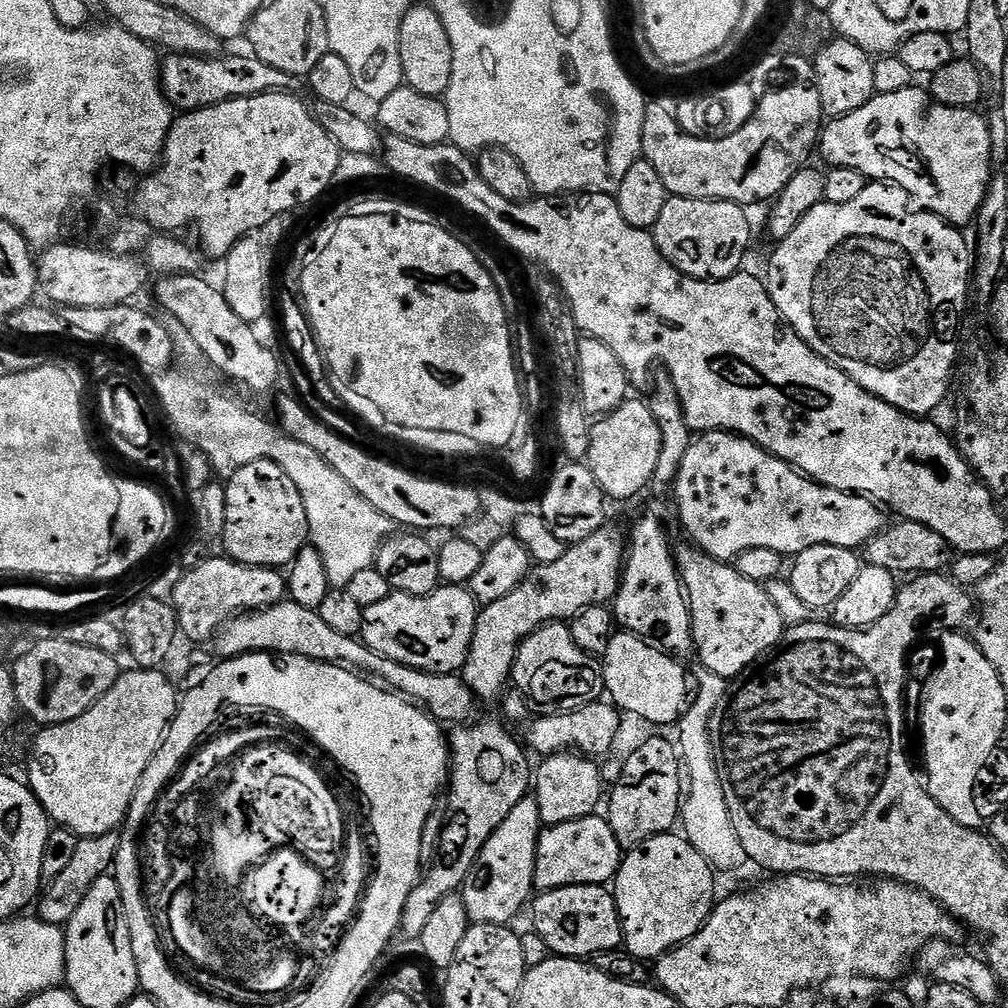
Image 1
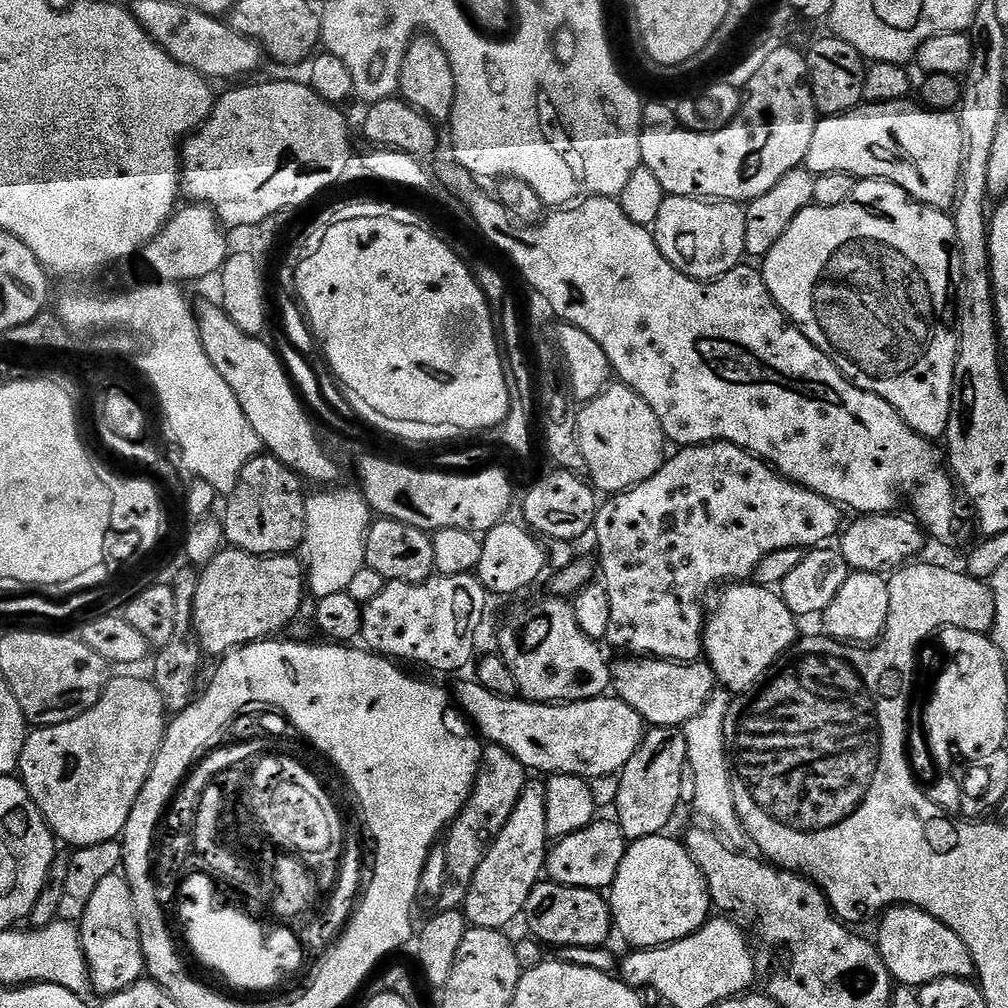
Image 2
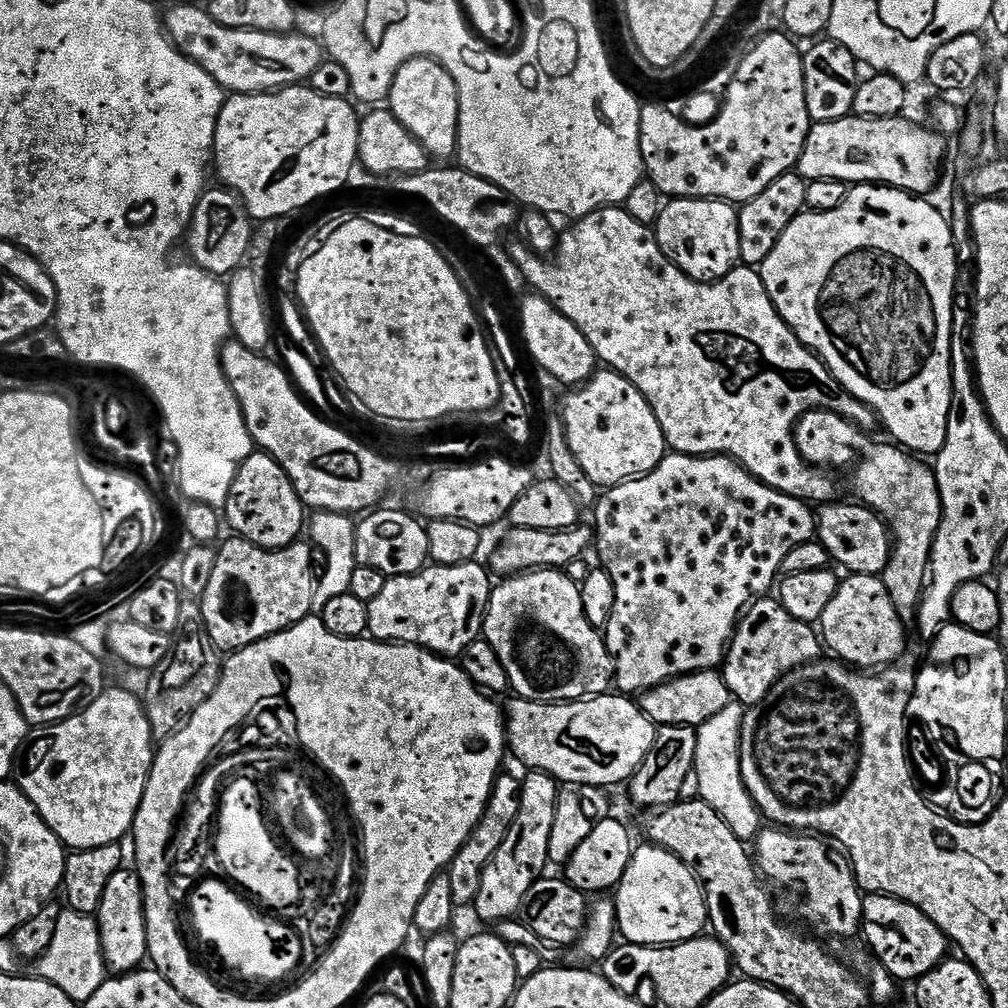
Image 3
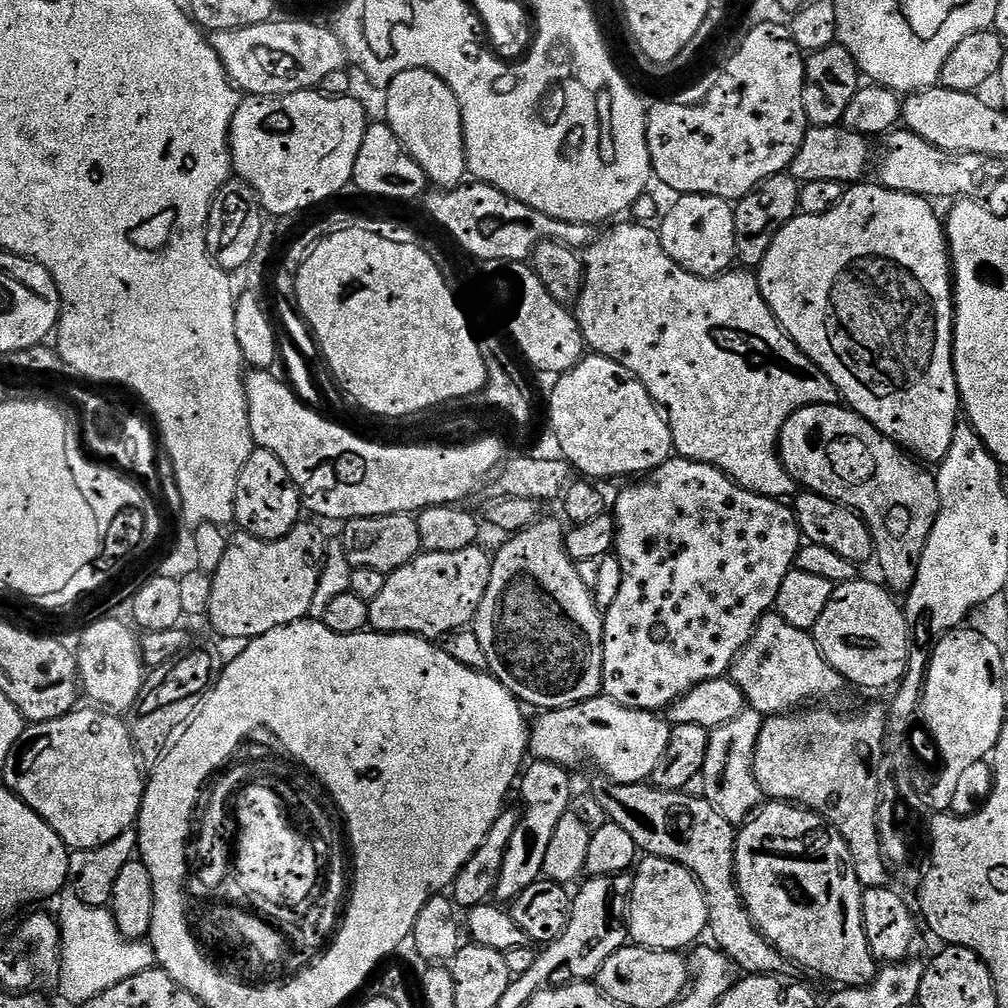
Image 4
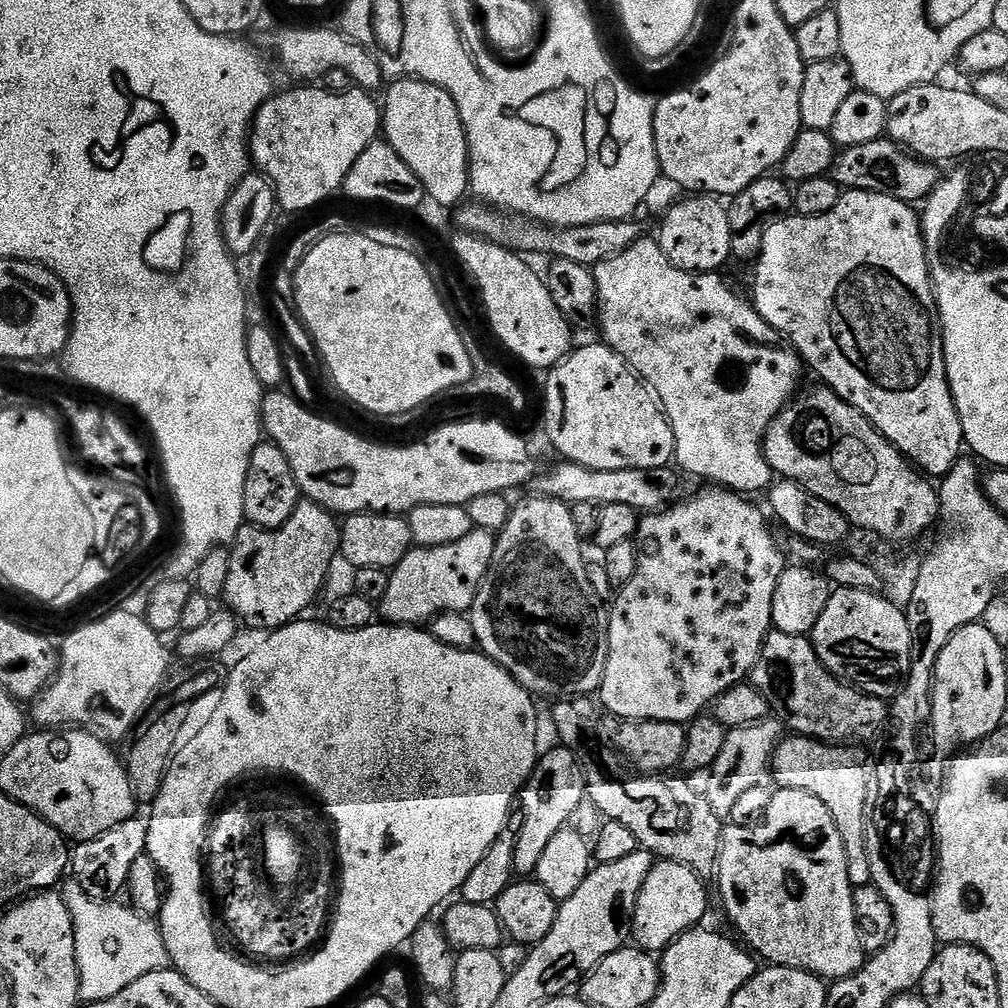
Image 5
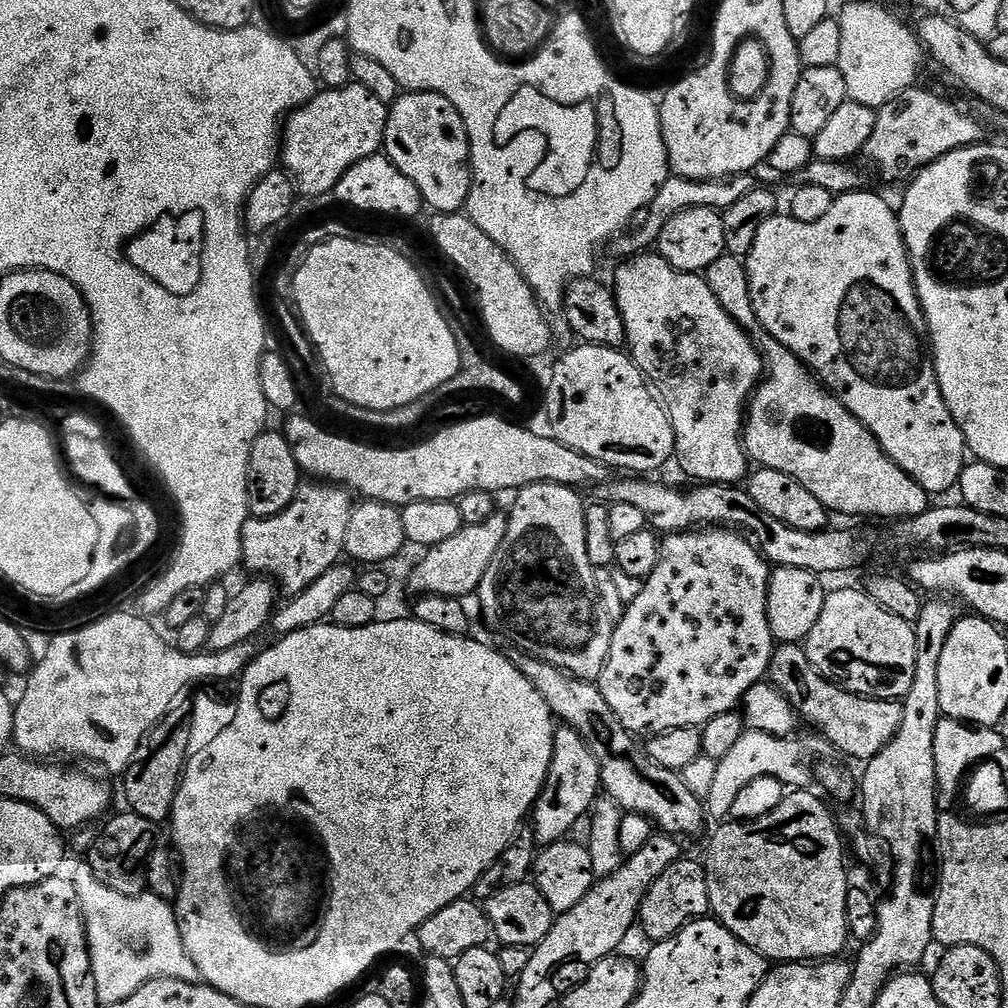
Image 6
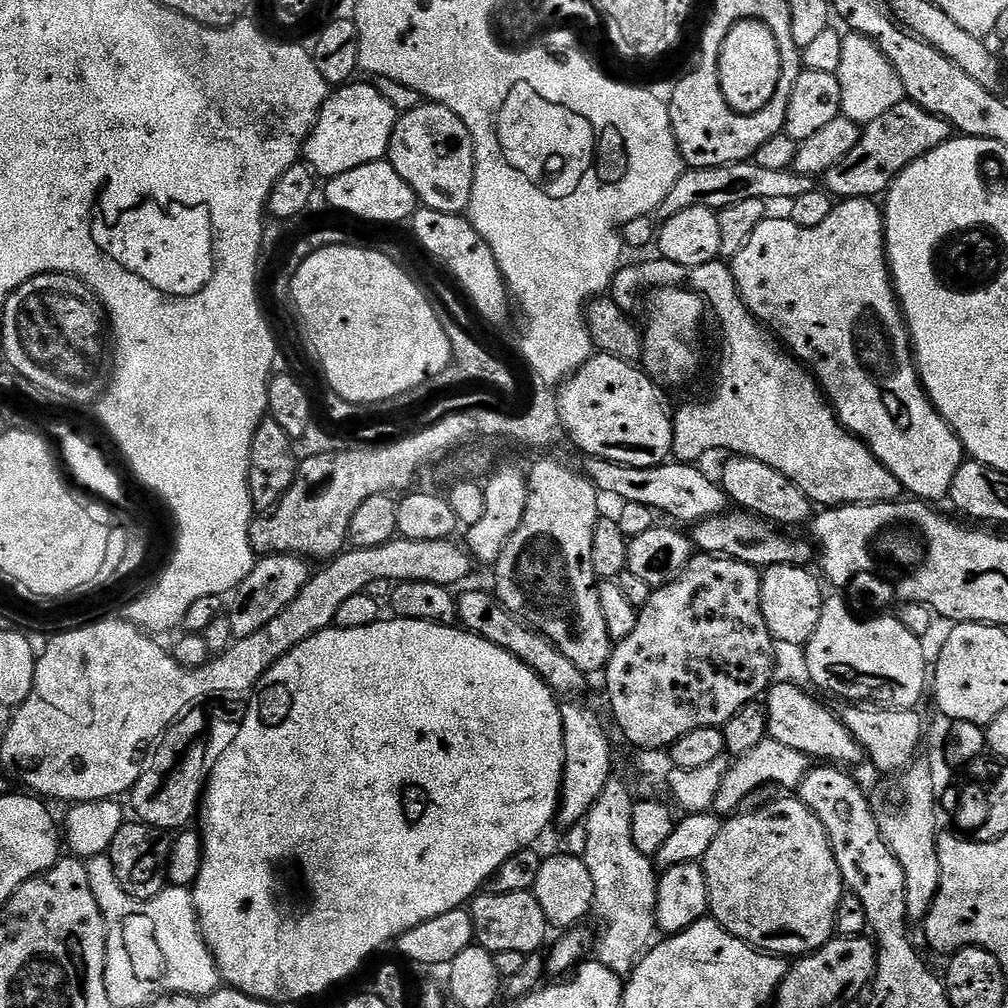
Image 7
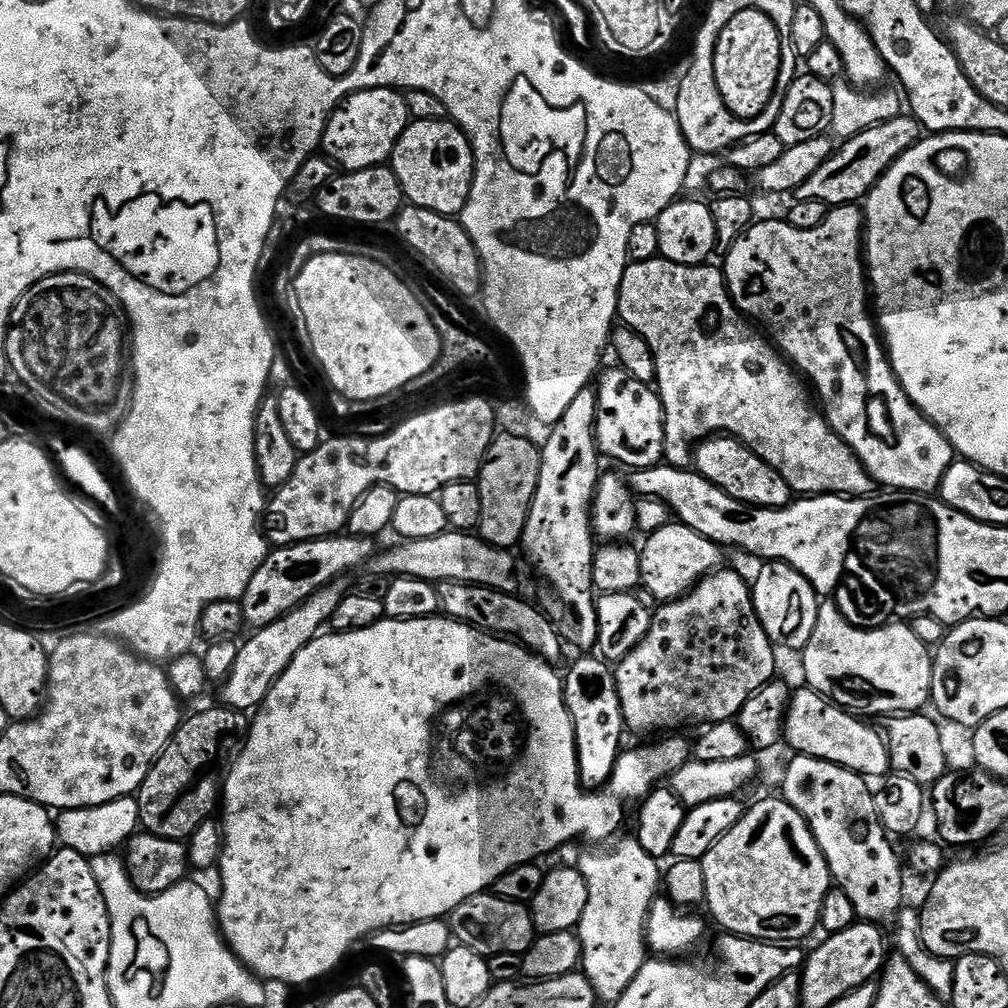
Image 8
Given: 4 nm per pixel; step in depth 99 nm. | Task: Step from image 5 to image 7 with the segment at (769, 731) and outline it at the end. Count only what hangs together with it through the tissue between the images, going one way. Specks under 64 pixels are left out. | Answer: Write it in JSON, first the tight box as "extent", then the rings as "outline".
{"extent":[715,738,813,818],"outline":[[[766,738],[746,754],[731,761],[726,778],[722,780],[722,786],[718,790],[715,815],[728,818],[739,813],[745,807],[744,800],[750,799],[759,788],[764,788],[767,784],[777,784],[780,788],[792,790],[799,789],[805,774],[811,772],[813,767],[813,757],[804,756],[798,750],[790,750],[790,746],[782,746],[782,742]]]}

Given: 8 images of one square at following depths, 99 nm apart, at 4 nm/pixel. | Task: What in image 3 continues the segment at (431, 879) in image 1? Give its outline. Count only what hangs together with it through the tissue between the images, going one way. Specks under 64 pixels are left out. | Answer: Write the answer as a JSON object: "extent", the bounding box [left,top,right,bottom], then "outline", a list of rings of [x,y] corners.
{"extent":[446,774,521,906],"outline":[[[507,774],[497,776],[484,816],[462,846],[462,850],[458,850],[458,854],[448,865],[446,875],[450,878],[454,902],[458,906],[475,905],[478,886],[482,886],[482,874],[486,870],[486,866],[490,866],[494,854],[498,854],[498,846],[502,846],[502,842],[506,842],[506,834],[510,834],[510,826],[514,826],[514,818],[518,818],[521,787],[519,779],[515,780],[514,777],[507,776]]]}

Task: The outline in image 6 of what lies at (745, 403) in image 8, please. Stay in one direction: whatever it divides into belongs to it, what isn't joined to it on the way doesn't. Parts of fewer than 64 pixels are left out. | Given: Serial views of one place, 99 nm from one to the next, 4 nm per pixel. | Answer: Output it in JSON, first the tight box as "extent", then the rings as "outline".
{"extent":[706,255,930,518],"outline":[[[723,255],[718,258],[718,262],[714,262],[706,270],[706,279],[710,290],[714,290],[714,294],[718,298],[718,302],[722,302],[722,310],[726,310],[726,314],[730,314],[730,318],[734,318],[744,327],[745,332],[751,336],[752,341],[756,343],[756,347],[760,349],[761,356],[769,365],[776,364],[776,369],[767,373],[766,379],[757,387],[751,401],[750,407],[746,412],[746,423],[742,433],[744,437],[744,451],[748,454],[748,459],[753,465],[769,468],[770,470],[782,470],[782,474],[790,474],[790,478],[794,478],[794,482],[802,482],[802,486],[806,486],[806,490],[810,490],[810,494],[814,494],[814,498],[818,498],[818,502],[822,502],[822,506],[828,508],[829,513],[836,514],[841,512],[844,516],[896,516],[892,518],[911,518],[922,514],[930,506],[930,493],[922,486],[918,486],[918,482],[914,482],[914,478],[910,478],[910,474],[906,474],[906,470],[902,470],[893,460],[880,449],[880,444],[874,438],[874,434],[870,434],[870,430],[858,418],[854,418],[854,414],[850,414],[850,410],[846,410],[846,406],[836,396],[833,396],[823,383],[814,375],[811,368],[807,364],[800,361],[792,351],[786,346],[782,346],[782,342],[778,342],[764,329],[762,322],[758,322],[758,318],[754,314],[754,298],[750,294],[750,278],[748,277],[748,265],[741,257]]]}

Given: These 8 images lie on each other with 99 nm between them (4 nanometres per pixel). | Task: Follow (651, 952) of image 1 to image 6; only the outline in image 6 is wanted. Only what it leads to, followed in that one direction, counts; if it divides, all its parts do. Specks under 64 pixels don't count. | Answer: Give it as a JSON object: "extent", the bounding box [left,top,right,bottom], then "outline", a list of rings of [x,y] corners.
{"extent":[638,858,709,941],"outline":[[[681,858],[678,862],[674,862],[674,866],[670,866],[670,870],[666,870],[662,874],[662,878],[658,878],[645,892],[644,901],[640,903],[638,924],[639,927],[644,927],[645,934],[650,938],[649,941],[669,940],[670,937],[681,932],[692,921],[707,917],[709,912],[706,874],[704,873],[703,863],[699,859]]]}

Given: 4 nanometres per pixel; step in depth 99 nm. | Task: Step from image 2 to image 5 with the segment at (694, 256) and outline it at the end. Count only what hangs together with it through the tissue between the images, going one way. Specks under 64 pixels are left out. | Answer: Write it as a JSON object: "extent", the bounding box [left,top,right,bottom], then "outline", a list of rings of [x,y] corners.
{"extent":[658,194,730,272],"outline":[[[696,194],[684,198],[681,204],[676,204],[664,216],[660,224],[658,239],[662,246],[662,254],[687,272],[721,271],[724,263],[729,263],[730,250],[730,218],[727,207],[719,199],[708,194]]]}

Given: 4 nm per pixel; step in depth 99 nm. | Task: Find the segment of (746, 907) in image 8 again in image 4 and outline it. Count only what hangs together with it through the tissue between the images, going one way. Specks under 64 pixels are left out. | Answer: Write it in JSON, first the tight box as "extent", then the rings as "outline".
{"extent":[736,802,878,988],"outline":[[[768,802],[763,805],[739,829],[736,837],[736,887],[740,890],[740,897],[744,899],[752,921],[758,926],[758,930],[771,944],[776,947],[787,961],[801,964],[810,972],[821,972],[828,980],[833,980],[836,986],[846,988],[861,988],[870,982],[874,982],[878,971],[878,961],[873,956],[866,930],[864,929],[864,919],[862,918],[862,898],[864,888],[860,883],[856,867],[852,861],[852,852],[848,849],[848,844],[844,841],[844,836],[837,828],[833,828],[827,823],[823,816],[818,812],[811,812],[808,808],[801,808],[799,804],[789,804],[787,802]]]}

